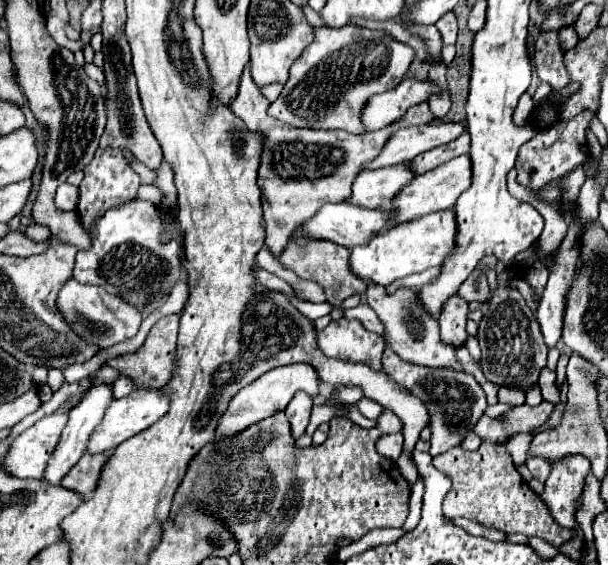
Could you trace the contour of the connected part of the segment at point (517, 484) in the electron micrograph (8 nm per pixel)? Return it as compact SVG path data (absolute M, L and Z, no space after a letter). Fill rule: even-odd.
M542 401L538 407L514 407L506 411L498 419L490 419L486 415L480 417L474 429L482 439L482 445L476 451L464 451L460 447L446 451L444 455L436 457L436 469L444 471L452 479L452 489L444 497L442 510L448 519L468 517L484 523L486 527L496 527L500 531L510 533L524 533L528 537L540 537L554 547L560 547L572 537L570 529L562 529L556 525L552 515L546 509L546 503L536 495L528 483L518 475L512 455L504 447L504 443L516 433L532 433L534 429L542 427L550 417L554 405ZM564 535L564 541L562 541Z

